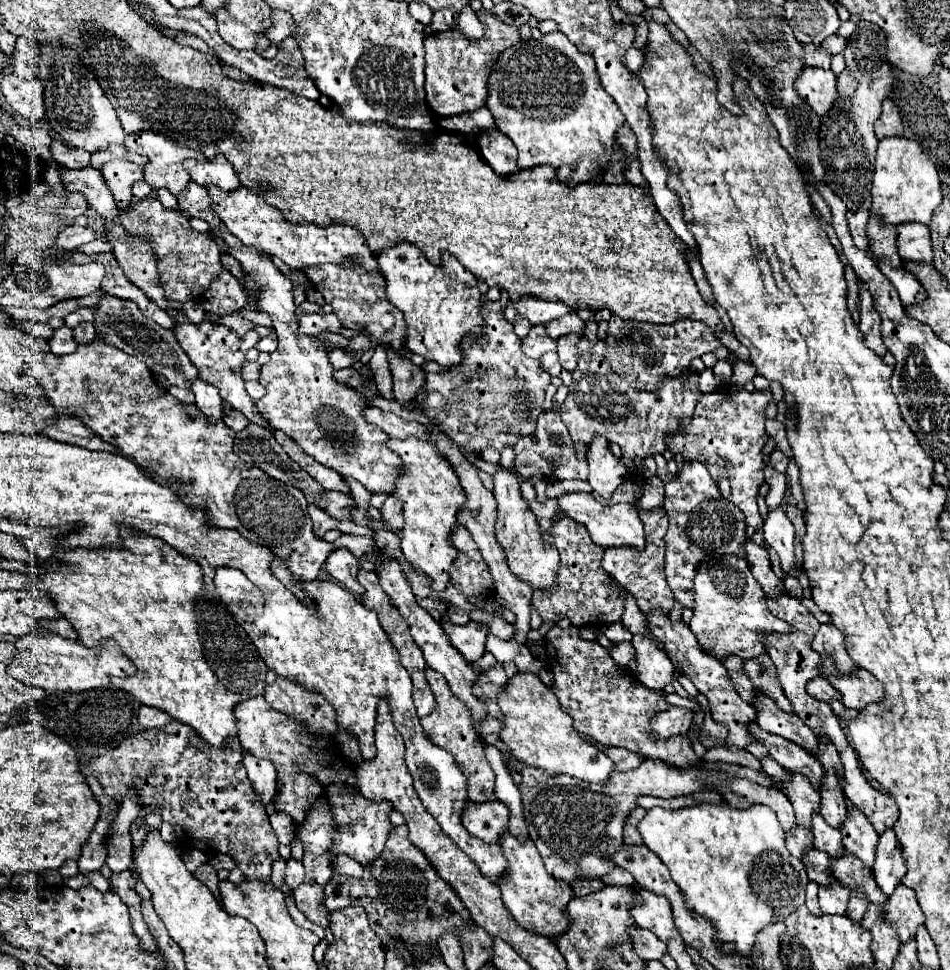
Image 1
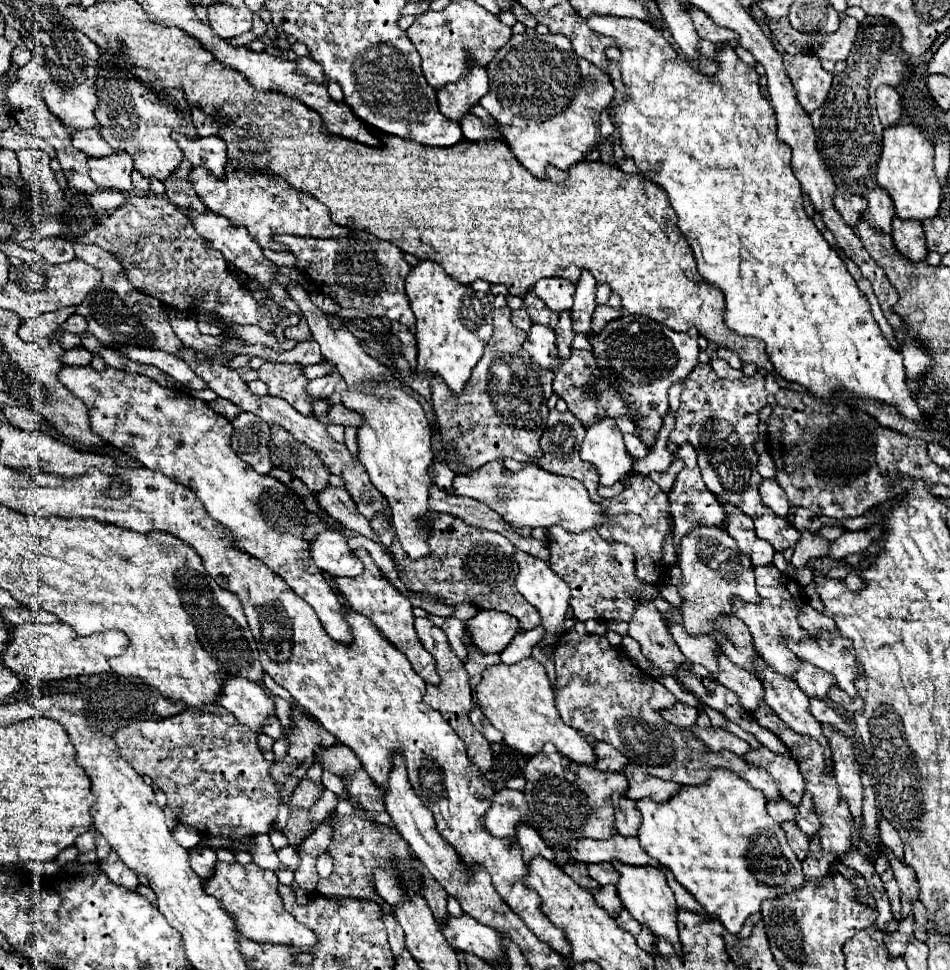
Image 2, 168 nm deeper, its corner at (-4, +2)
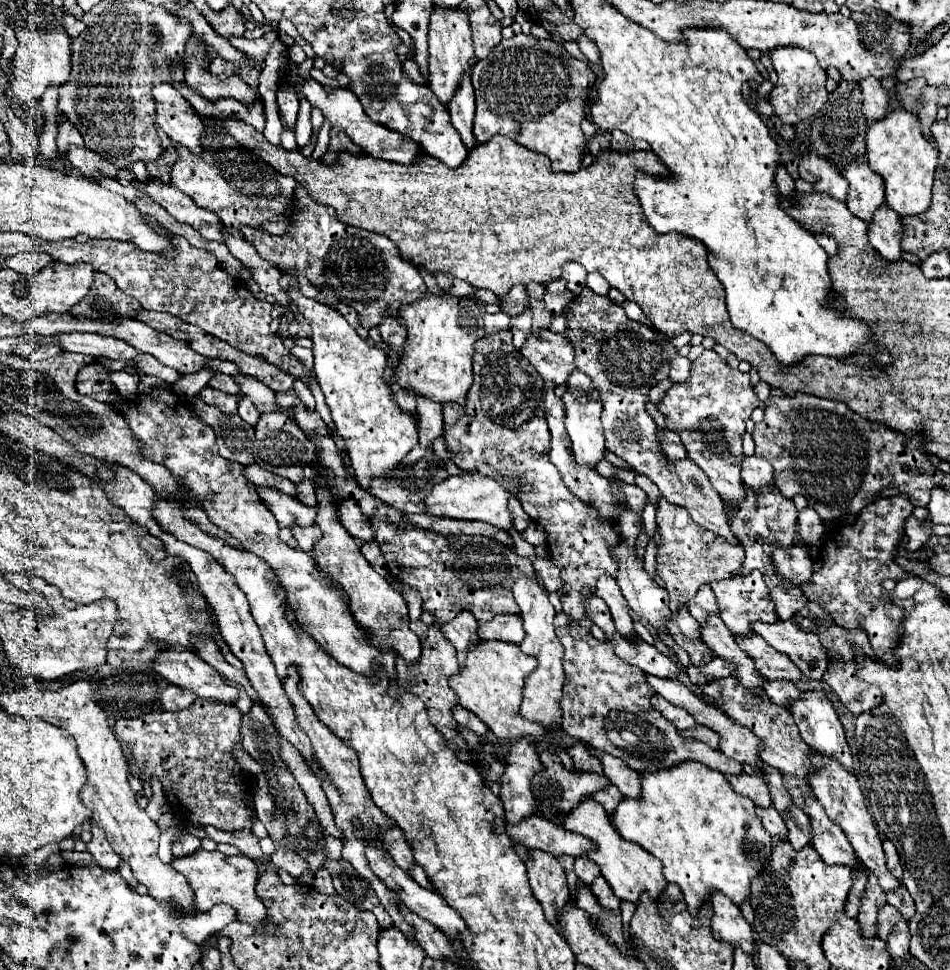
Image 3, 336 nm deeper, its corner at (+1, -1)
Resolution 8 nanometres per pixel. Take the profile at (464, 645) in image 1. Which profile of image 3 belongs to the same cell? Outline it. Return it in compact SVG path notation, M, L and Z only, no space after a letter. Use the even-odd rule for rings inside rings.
M497 615L477 625L479 641L507 641L519 645L523 641L523 623L519 615Z

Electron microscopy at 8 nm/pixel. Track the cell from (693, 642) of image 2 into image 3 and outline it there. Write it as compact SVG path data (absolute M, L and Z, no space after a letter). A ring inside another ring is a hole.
M623 511L619 517L619 531L621 531L621 543L615 549L615 559L619 559L619 575L617 575L617 585L621 587L625 599L629 601L629 607L639 615L639 619L643 619L643 623L649 623L653 629L661 629L667 631L667 621L671 619L671 611L669 611L669 595L665 589L661 589L645 571L643 565L639 561L635 561L635 551L631 547L631 539L635 539L635 531L639 531L641 527L641 519L631 513L631 511Z

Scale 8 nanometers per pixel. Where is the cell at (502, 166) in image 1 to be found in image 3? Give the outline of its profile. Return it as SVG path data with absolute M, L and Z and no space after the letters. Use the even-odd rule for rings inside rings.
M469 71L463 77L463 87L459 89L459 95L455 95L455 101L447 105L447 111L451 115L451 123L461 135L461 141L467 149L475 147L477 141L473 137L473 119L475 119L475 97L473 97L473 85L469 79Z

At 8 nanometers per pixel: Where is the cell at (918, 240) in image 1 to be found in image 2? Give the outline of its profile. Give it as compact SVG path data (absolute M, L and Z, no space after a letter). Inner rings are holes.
M894 216L892 220L892 240L898 252L904 254L904 258L912 262L922 262L928 254L924 230L918 220L900 220Z

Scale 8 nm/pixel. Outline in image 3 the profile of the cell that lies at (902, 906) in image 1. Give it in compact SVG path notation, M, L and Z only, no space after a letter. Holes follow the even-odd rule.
M815 751L811 753L811 761L813 761L813 767L817 769L817 773L811 775L811 789L817 797L817 801L823 805L827 817L831 821L835 821L847 833L847 839L851 841L859 861L877 875L883 891L891 893L891 891L899 889L901 881L897 877L893 877L891 871L887 869L885 851L881 847L881 835L877 831L877 825L869 813L867 805L865 805L865 799L861 795L861 787L859 787L857 779L845 767L839 767L839 763L823 763L823 759L819 759L819 755L815 755Z

